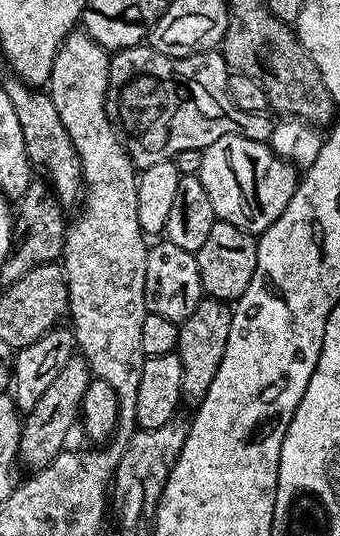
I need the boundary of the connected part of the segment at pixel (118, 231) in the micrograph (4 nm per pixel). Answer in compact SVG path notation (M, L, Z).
M74 29L63 40L55 64L51 64L47 93L79 156L81 180L85 185L81 211L65 231L63 255L73 341L80 357L89 365L90 375L109 384L118 394L115 438L124 444L138 429L135 403L146 359L142 329L147 313L145 281L149 251L146 235L141 233L139 224L139 170L129 159L125 143L105 110L110 57L110 51L101 47L84 29Z

